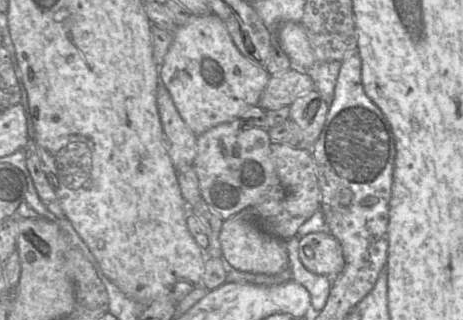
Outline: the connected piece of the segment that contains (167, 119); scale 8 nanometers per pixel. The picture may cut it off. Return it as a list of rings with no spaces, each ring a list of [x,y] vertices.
[[[159,83],[157,108],[167,141],[168,155],[175,170],[193,165],[197,136],[188,128],[176,109],[167,88]]]

